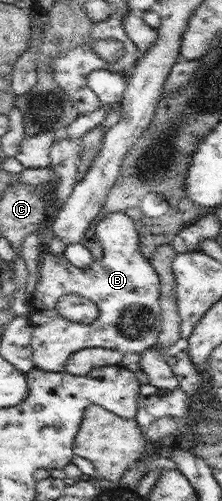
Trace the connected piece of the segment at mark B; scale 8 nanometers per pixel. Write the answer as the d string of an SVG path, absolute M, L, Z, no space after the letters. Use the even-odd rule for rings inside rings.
M110 212L99 217L96 238L102 245L102 259L92 261L89 268L75 268L64 254L54 255L45 246L42 269L33 296L29 299L29 321L32 325L32 358L36 369L60 372L68 357L88 347L116 349L122 354L142 354L154 347L161 329L160 284L150 259L140 250L140 236L133 220L124 213ZM78 294L98 306L98 317L92 323L66 319L58 313L58 297Z

